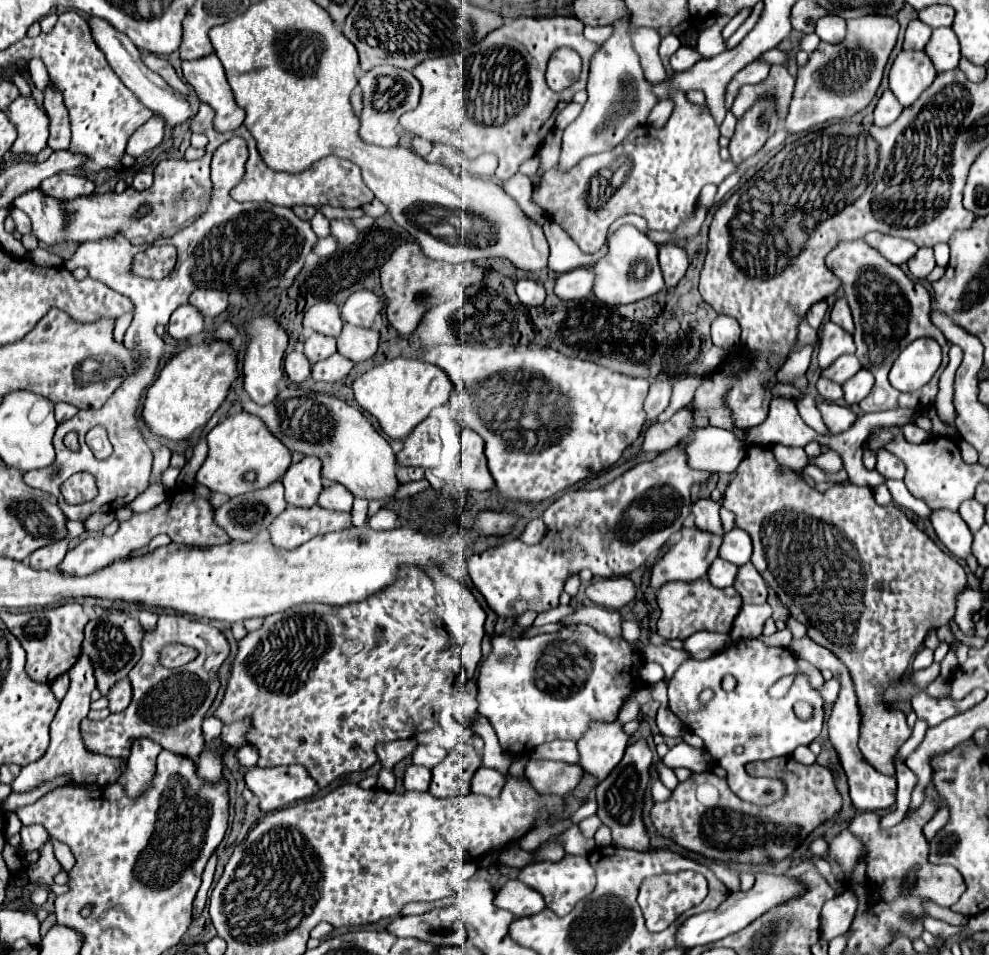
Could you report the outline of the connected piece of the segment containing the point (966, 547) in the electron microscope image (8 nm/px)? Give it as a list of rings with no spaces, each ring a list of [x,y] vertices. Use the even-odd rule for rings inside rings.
[[[931,511],[929,521],[931,521],[939,541],[953,555],[965,559],[971,553],[973,535],[959,513],[955,513],[955,511]]]

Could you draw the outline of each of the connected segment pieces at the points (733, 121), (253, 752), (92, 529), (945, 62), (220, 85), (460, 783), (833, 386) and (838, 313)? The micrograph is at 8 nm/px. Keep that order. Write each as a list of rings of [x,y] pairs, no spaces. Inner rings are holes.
[[[729,111],[719,127],[721,136],[733,137],[733,133],[735,133],[735,125],[737,125],[737,117]]]
[[[245,745],[245,747],[241,747],[239,751],[237,751],[237,759],[239,759],[239,763],[241,765],[245,765],[245,767],[255,767],[257,765],[257,749],[253,747],[253,745]]]
[[[95,513],[93,517],[89,517],[89,519],[85,521],[85,525],[87,525],[89,533],[99,533],[99,531],[103,531],[103,527],[109,525],[113,519],[115,519],[115,513]]]
[[[949,27],[935,29],[929,43],[927,43],[927,47],[925,47],[925,53],[929,55],[929,59],[933,61],[937,71],[955,69],[959,59],[961,59],[957,35]]]
[[[209,53],[201,59],[183,61],[181,69],[185,81],[195,89],[197,97],[217,111],[215,127],[219,131],[235,131],[243,123],[245,111],[233,99],[219,57]]]
[[[469,743],[453,747],[433,769],[429,793],[435,797],[459,797],[471,793],[471,777],[481,767],[481,757]]]
[[[823,377],[817,381],[817,391],[819,391],[819,395],[821,395],[825,401],[829,401],[829,403],[835,403],[835,401],[839,401],[839,399],[843,397],[841,385],[837,385],[837,383],[829,381],[829,379],[823,379]]]
[[[837,299],[831,313],[829,313],[831,321],[837,323],[839,327],[843,327],[845,331],[853,333],[853,317],[851,317],[851,311],[849,311],[849,305],[847,305],[847,299]]]

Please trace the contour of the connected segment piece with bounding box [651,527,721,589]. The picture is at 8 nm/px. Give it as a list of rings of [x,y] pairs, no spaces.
[[[683,527],[681,541],[677,541],[651,571],[651,587],[659,589],[667,581],[695,581],[707,575],[721,547],[721,535],[701,531],[697,527]]]

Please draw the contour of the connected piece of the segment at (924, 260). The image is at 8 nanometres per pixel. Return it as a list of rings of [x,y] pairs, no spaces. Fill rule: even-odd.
[[[919,249],[909,261],[907,261],[907,267],[909,267],[909,273],[915,277],[915,279],[925,279],[933,267],[935,267],[935,259],[933,259],[933,249]]]

